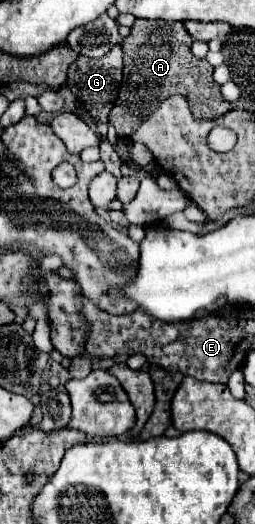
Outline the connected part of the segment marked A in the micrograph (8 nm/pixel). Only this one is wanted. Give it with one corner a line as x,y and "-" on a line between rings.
135,21
129,37
125,37
121,45
125,53
123,83
117,103
109,115
109,123
115,127
119,137
133,133
143,123
143,119
147,119
157,109
159,103
155,101
161,101
175,93
187,95
195,119
215,119
231,109
231,103
221,99
219,85
213,81
213,67
205,59
193,57
191,43
193,39
181,21

